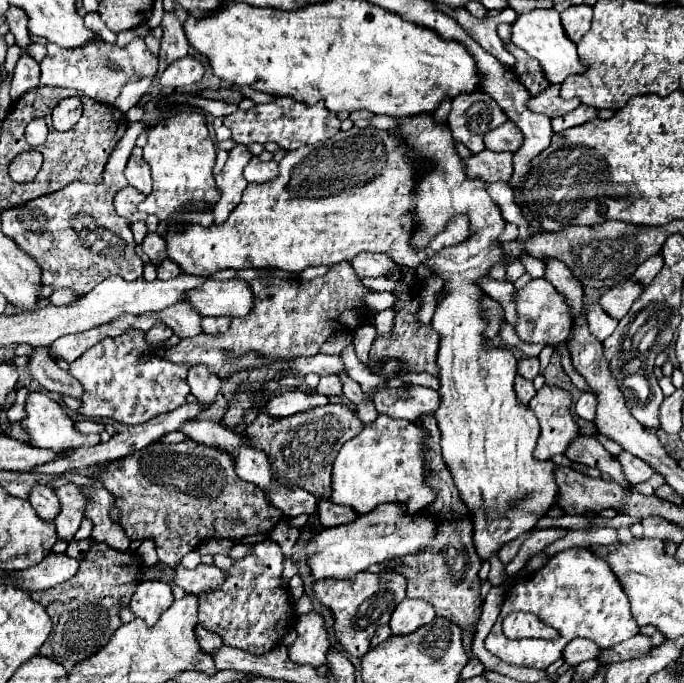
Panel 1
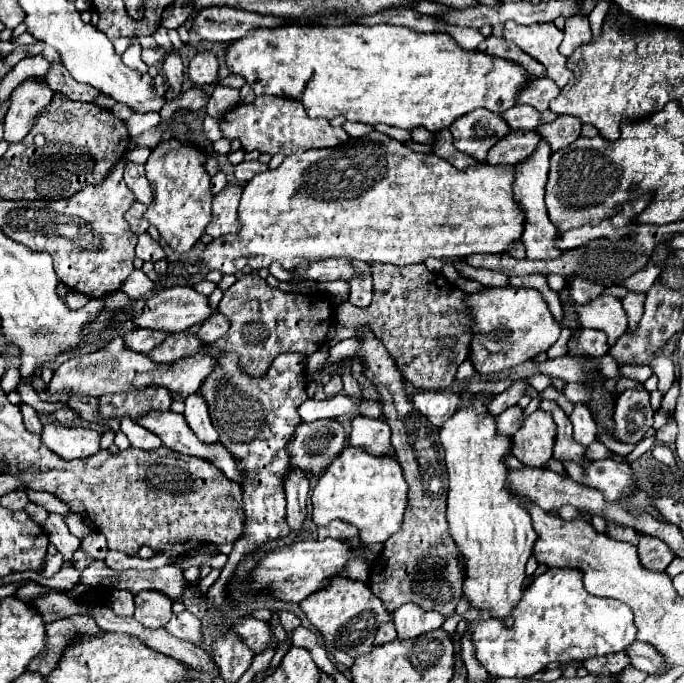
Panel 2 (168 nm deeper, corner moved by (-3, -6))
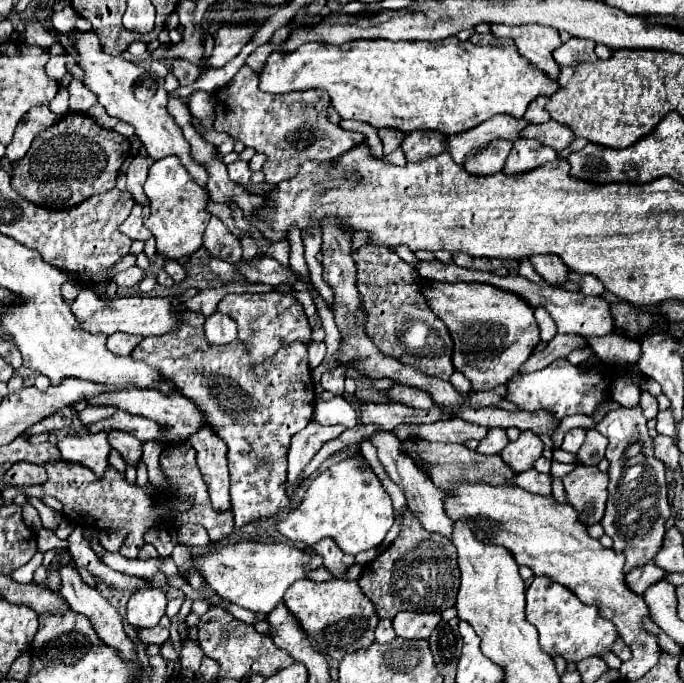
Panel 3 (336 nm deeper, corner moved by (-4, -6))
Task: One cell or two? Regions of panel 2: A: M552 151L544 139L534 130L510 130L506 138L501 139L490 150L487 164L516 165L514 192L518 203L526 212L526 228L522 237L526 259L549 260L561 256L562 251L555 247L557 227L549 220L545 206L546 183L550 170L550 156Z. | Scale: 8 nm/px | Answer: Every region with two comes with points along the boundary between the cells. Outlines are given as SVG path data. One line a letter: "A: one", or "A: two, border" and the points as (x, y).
A: two, border (540, 138), (532, 155), (515, 164)

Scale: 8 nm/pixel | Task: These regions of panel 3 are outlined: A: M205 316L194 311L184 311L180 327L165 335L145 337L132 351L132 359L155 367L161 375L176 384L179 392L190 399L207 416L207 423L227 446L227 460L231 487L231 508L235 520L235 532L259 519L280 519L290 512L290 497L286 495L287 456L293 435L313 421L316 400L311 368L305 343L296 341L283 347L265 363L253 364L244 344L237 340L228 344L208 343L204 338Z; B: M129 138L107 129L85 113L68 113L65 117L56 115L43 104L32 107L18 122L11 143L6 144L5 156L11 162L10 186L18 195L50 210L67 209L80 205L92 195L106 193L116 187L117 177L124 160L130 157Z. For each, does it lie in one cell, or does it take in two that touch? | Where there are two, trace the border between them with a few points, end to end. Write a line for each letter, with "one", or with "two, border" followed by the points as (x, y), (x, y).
A: one
B: two, border (61, 117), (54, 124), (44, 128), (31, 141), (23, 157), (12, 163)

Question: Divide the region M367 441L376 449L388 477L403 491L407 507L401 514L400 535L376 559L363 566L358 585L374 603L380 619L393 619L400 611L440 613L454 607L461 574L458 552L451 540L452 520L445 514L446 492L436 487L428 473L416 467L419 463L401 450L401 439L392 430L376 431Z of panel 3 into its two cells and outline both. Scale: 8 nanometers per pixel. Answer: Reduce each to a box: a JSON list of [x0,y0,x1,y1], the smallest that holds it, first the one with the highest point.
[[367,430,453,538],[358,506,461,619]]

